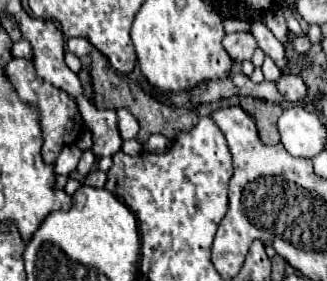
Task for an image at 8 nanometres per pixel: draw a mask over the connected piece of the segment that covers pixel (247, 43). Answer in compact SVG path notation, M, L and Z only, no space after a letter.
M231 33L231 35L223 37L223 47L231 55L233 61L241 63L245 59L251 59L251 55L257 47L257 41L251 33Z

